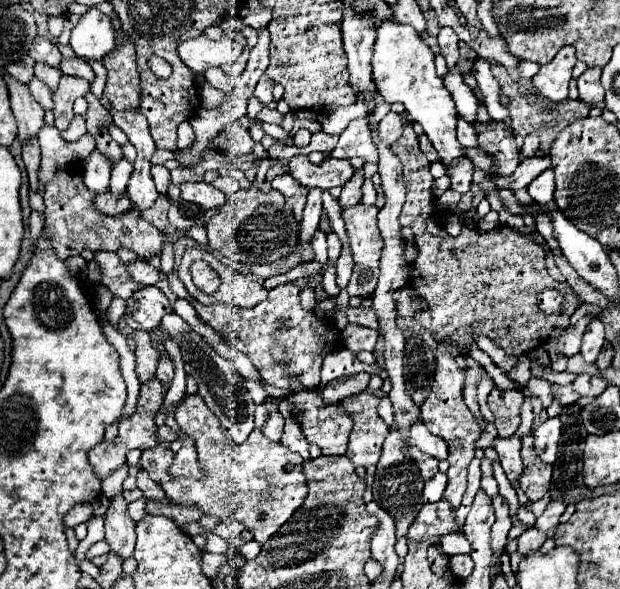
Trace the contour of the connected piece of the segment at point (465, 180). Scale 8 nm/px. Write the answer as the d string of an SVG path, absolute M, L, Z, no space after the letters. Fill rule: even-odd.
M394 17L386 19L378 27L378 39L374 43L372 57L372 77L376 81L378 93L388 103L404 103L406 111L412 115L412 121L420 123L432 145L440 153L440 161L446 165L446 173L452 179L450 189L456 193L470 191L472 161L462 153L462 145L456 139L456 117L458 111L454 101L444 87L442 79L434 69L434 55L430 47L416 35L416 31L408 25L400 25Z

